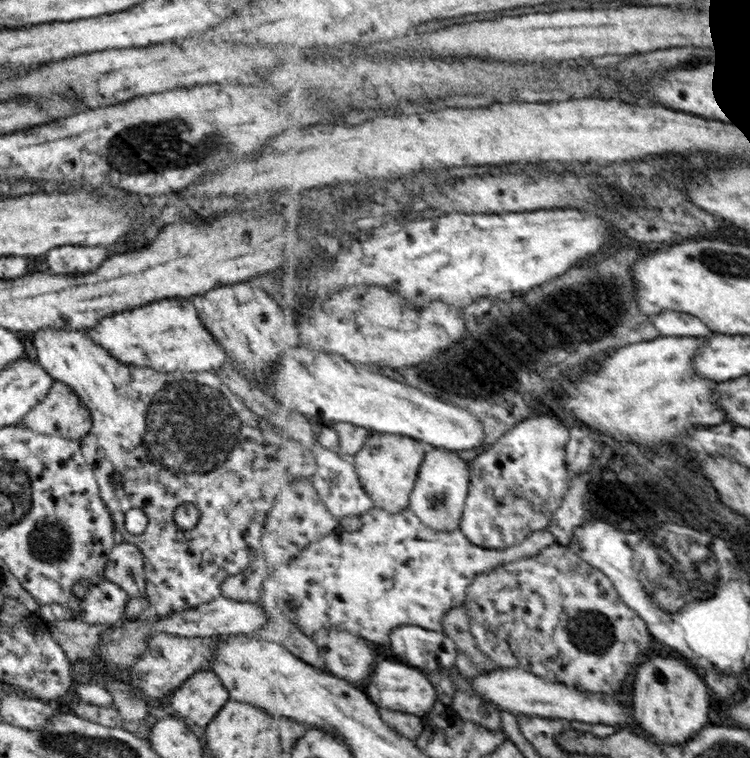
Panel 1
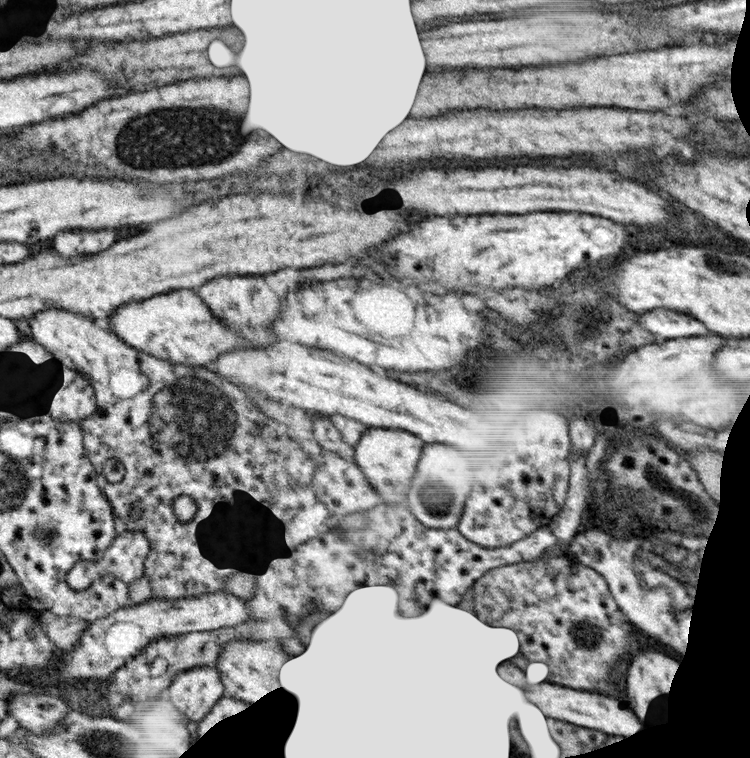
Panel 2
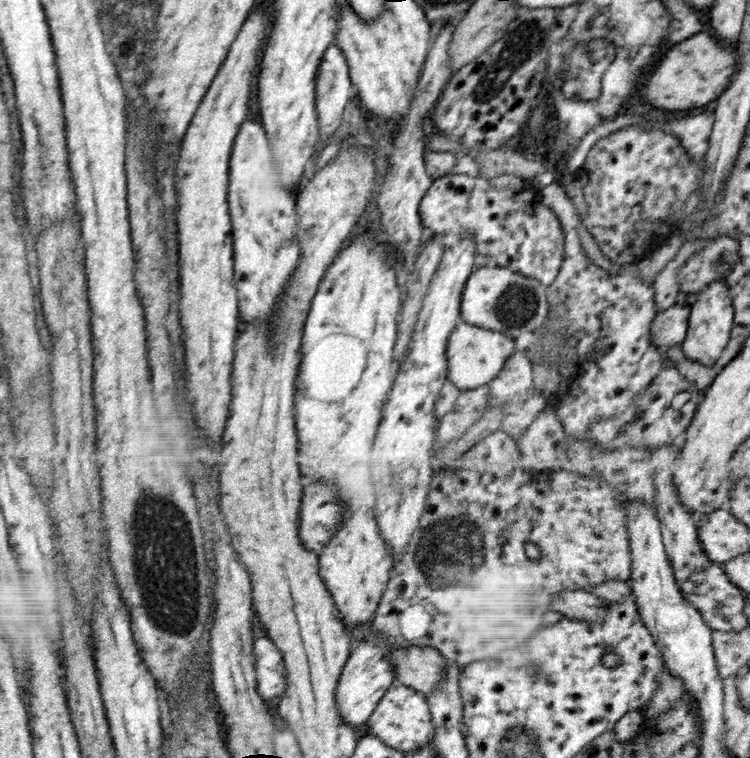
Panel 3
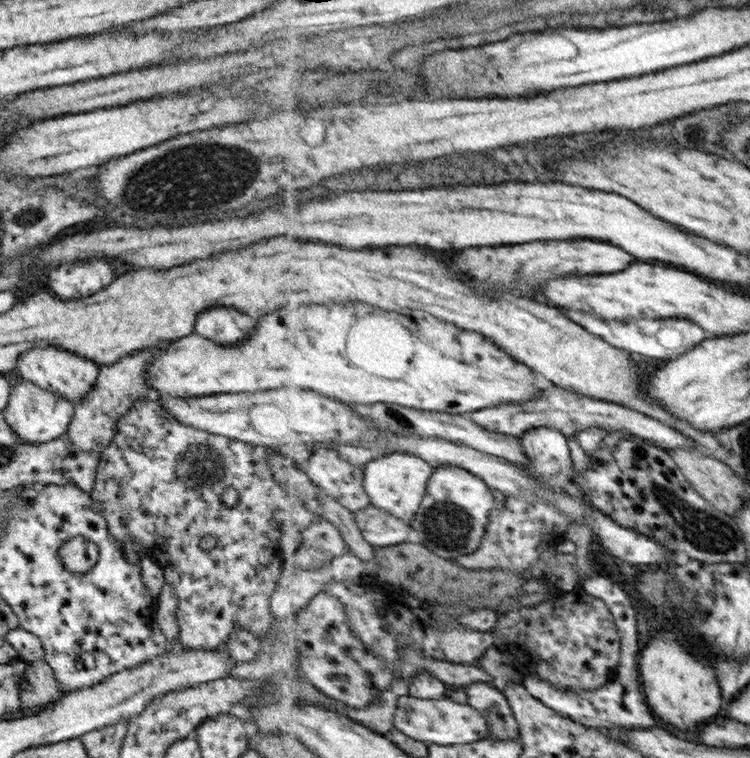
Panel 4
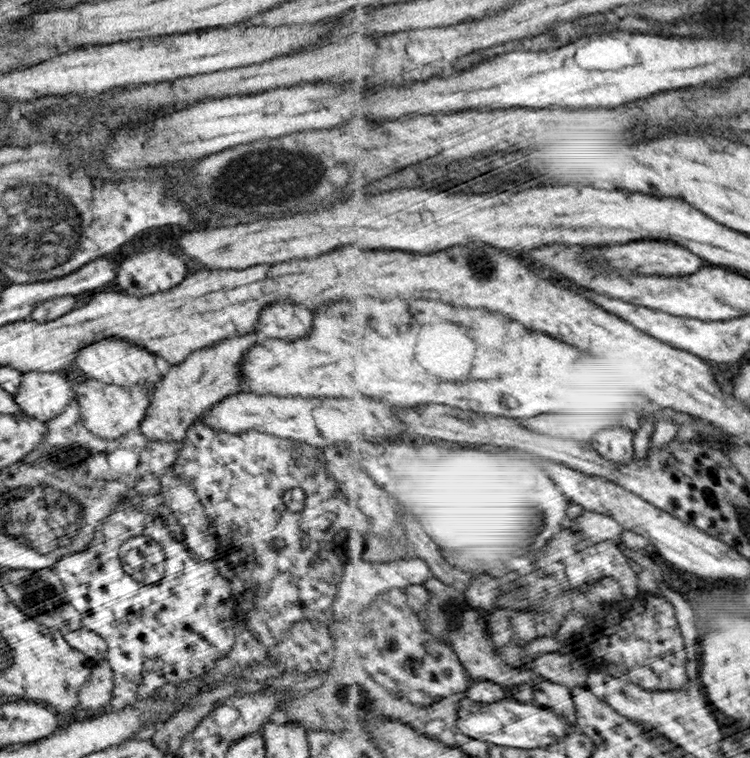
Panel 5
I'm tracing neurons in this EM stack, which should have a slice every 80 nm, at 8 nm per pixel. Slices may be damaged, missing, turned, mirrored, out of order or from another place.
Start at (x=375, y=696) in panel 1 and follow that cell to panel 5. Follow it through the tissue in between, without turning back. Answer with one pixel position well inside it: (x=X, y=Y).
(x=522, y=725)

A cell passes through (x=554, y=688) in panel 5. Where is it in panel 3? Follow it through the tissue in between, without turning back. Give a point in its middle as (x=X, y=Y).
(x=713, y=261)

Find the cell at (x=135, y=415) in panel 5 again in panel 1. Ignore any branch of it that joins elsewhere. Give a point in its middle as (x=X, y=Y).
(x=2, y=402)

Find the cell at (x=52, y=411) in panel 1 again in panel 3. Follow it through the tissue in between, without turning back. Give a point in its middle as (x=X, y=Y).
(x=422, y=668)

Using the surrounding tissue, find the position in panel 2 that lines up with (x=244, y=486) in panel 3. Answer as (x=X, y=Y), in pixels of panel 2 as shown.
(x=268, y=216)

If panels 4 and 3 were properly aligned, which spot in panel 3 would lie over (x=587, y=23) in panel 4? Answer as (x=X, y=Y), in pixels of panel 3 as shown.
(x=13, y=156)

